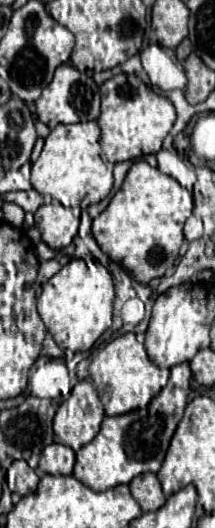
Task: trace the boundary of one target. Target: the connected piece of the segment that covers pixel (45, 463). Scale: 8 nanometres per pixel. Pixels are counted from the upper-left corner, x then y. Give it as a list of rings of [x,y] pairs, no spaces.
[[[52,443],[42,451],[42,459],[38,469],[42,473],[50,473],[50,475],[72,475],[74,469],[74,451],[66,445],[60,443]]]

